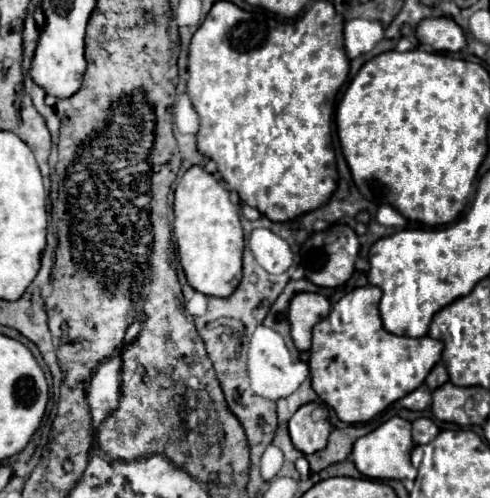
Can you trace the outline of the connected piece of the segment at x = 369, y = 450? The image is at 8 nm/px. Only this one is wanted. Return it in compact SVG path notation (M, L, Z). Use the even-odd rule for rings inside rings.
M391 417L389 421L385 421L383 425L379 425L371 433L355 441L351 459L359 469L359 473L369 479L411 479L413 481L417 475L417 469L411 465L411 459L409 459L411 449L413 449L411 423L401 417Z

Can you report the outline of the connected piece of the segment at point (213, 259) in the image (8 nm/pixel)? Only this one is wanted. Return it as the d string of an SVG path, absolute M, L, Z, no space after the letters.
M195 165L181 177L181 181L175 189L173 211L175 211L173 235L177 239L179 261L181 261L181 267L185 271L189 285L203 295L227 299L237 289L237 285L241 283L241 255L243 255L245 239L243 239L241 221L239 221L239 207L231 203L229 191L223 187L223 183L219 183L203 167Z

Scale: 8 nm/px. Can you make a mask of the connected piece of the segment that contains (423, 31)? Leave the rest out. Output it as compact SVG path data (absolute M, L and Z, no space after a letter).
M429 17L417 25L419 43L431 45L435 51L455 53L465 47L463 29L449 17Z

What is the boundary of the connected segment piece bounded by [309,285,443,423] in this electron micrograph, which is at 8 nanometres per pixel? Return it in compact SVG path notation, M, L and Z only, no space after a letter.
M357 287L337 301L333 311L313 329L309 359L313 391L333 407L337 417L345 423L365 423L373 419L391 403L415 391L441 361L441 341L429 335L413 339L385 331L377 311L379 299L379 287Z

